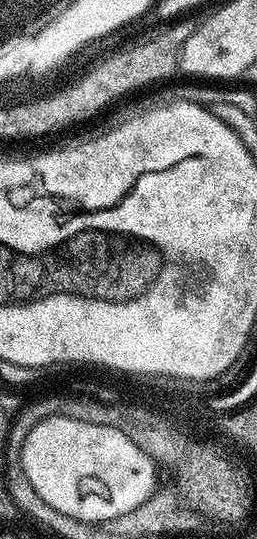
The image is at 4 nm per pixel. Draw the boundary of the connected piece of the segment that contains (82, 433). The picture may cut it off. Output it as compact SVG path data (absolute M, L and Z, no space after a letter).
M55 415L31 429L21 454L22 470L32 488L65 518L111 521L137 509L158 489L159 466L138 444L115 427L83 423Z

